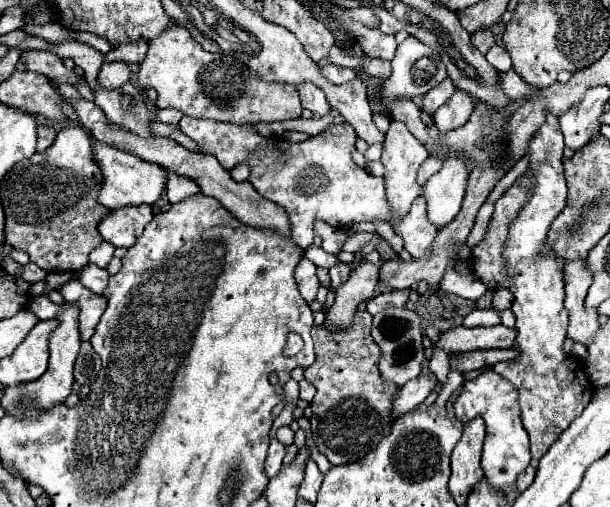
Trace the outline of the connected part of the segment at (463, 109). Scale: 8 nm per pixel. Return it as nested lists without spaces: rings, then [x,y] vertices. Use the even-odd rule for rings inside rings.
[[[456,90],[450,98],[450,102],[446,102],[446,106],[440,106],[440,110],[432,116],[434,118],[434,126],[440,130],[440,132],[446,132],[446,130],[454,130],[454,128],[460,128],[466,124],[466,120],[470,118],[474,110],[474,100],[468,92],[462,92],[462,90]]]

